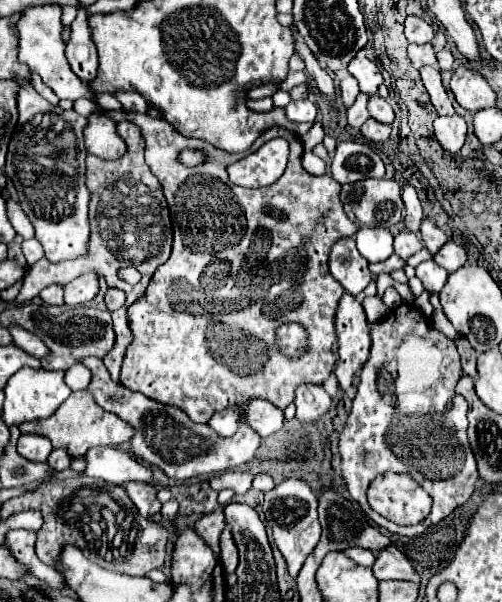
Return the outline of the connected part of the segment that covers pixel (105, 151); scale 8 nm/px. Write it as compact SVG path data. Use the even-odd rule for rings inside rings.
M105 112L89 116L89 124L85 128L85 148L89 154L99 158L121 158L125 152L125 142L121 142L116 131L117 123Z

